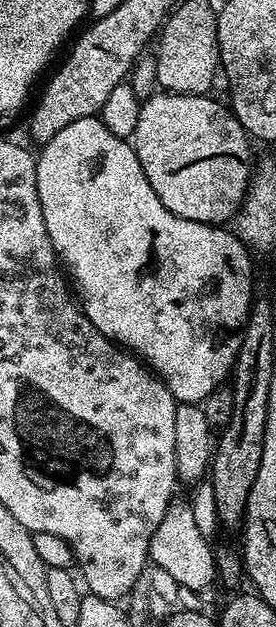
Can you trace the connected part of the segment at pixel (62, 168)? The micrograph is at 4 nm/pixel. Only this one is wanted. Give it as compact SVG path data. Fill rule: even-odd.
M97 116L73 120L65 124L65 128L61 128L61 132L53 136L53 140L42 143L40 150L43 151L38 151L35 167L37 168L37 196L41 200L41 212L45 216L45 228L49 232L49 240L53 244L60 263L66 267L69 274L71 269L70 277L73 279L73 286L77 291L83 314L106 338L114 340L118 345L142 359L154 371L159 381L167 385L176 403L202 404L215 389L224 385L232 377L239 345L243 339L243 328L247 324L247 315L251 312L253 301L251 277L254 276L255 270L251 267L252 251L247 243L234 229L185 220L169 212L169 208L165 208L165 204L157 200L157 192L153 192L153 184L149 184L145 176L141 168L141 160L137 160L134 145L128 139L113 136L113 132L109 132L109 128L105 128L105 124Z

